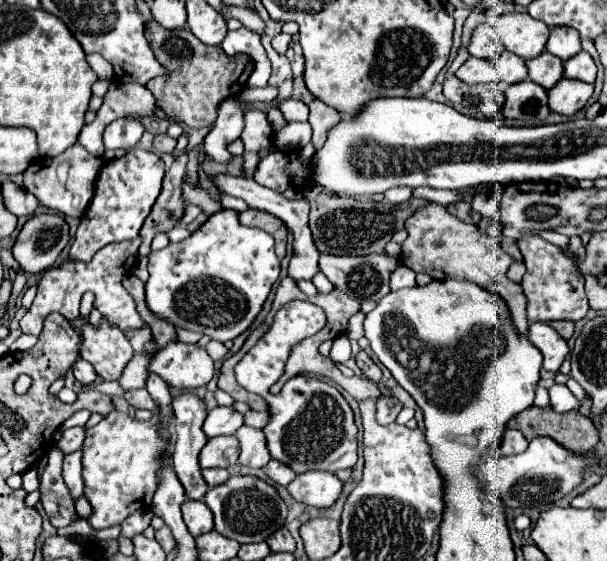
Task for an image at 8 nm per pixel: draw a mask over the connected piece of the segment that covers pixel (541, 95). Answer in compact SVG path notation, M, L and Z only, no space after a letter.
M525 79L521 83L509 85L507 89L507 103L505 103L505 117L523 121L529 127L539 125L547 115L547 91L533 81Z

